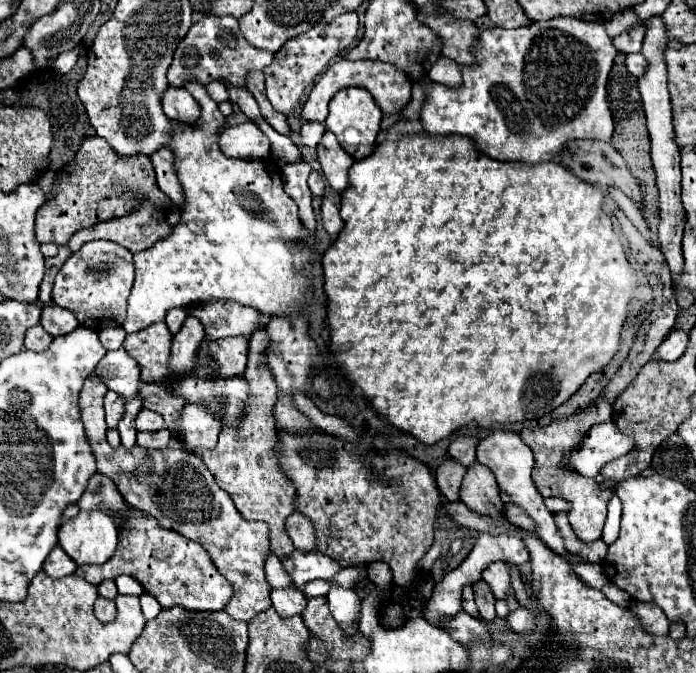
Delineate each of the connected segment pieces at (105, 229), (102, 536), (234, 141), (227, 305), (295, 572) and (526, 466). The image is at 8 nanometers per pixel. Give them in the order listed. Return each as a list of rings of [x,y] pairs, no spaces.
[[[144,201],[142,207],[126,217],[118,217],[118,219],[112,219],[112,221],[106,221],[106,223],[96,223],[94,227],[86,227],[86,229],[80,229],[78,233],[72,235],[72,239],[68,241],[68,247],[70,251],[78,251],[86,241],[94,241],[94,239],[108,239],[108,241],[114,241],[122,247],[126,247],[128,251],[132,253],[138,253],[142,249],[150,249],[156,241],[160,239],[166,239],[170,233],[172,233],[172,225],[168,223],[166,219],[166,209],[160,209],[156,207],[154,203],[150,201]]]
[[[80,511],[76,517],[64,521],[60,525],[58,531],[58,545],[78,563],[78,565],[98,565],[98,563],[106,563],[118,545],[118,527],[114,525],[114,521],[102,513],[102,511]]]
[[[252,121],[224,129],[220,133],[218,143],[220,143],[220,151],[228,157],[238,157],[238,159],[270,157],[270,141]]]
[[[234,301],[198,303],[192,308],[191,314],[200,320],[210,339],[220,339],[228,335],[244,335],[250,339],[254,331],[264,327],[262,315],[258,315],[258,311]]]
[[[294,551],[294,555],[282,559],[282,563],[290,573],[290,577],[294,579],[296,587],[312,579],[332,581],[334,575],[338,575],[338,571],[342,569],[342,565],[336,559],[328,559],[328,555],[322,555],[320,551],[314,551],[314,553]]]
[[[496,429],[492,431],[490,435],[486,435],[480,443],[478,443],[478,449],[476,449],[476,457],[482,465],[486,465],[496,481],[498,481],[498,487],[502,491],[506,491],[512,499],[512,503],[520,505],[534,521],[536,521],[536,535],[542,539],[544,545],[548,545],[554,553],[558,555],[568,555],[566,553],[566,547],[562,545],[562,535],[554,523],[554,515],[544,507],[544,499],[542,495],[538,493],[538,489],[534,487],[532,483],[532,465],[534,465],[534,457],[532,457],[532,451],[530,447],[520,439],[518,433],[514,431],[504,431],[504,429]]]

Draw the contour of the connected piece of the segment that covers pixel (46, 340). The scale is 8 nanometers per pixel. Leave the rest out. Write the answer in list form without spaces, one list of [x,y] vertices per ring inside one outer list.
[[[34,325],[26,331],[26,339],[24,339],[24,347],[30,351],[46,351],[50,347],[54,337],[50,337],[42,325]]]

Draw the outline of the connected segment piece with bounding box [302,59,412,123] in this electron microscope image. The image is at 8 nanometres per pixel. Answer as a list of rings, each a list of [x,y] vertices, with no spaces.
[[[340,59],[334,65],[328,67],[328,71],[320,77],[320,81],[314,85],[312,93],[308,95],[306,105],[302,107],[302,121],[318,121],[324,123],[326,115],[328,115],[328,103],[330,99],[340,91],[340,89],[348,89],[348,87],[362,87],[366,89],[376,105],[384,111],[384,115],[396,115],[398,111],[402,111],[408,103],[410,103],[410,81],[404,77],[404,71],[394,69],[390,63],[382,63],[382,61],[350,61],[350,59]]]

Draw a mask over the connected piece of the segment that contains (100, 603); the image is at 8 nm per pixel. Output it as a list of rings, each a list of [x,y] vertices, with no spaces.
[[[98,597],[96,603],[94,603],[94,615],[96,615],[98,621],[110,623],[116,617],[116,605],[114,605],[114,601]]]

